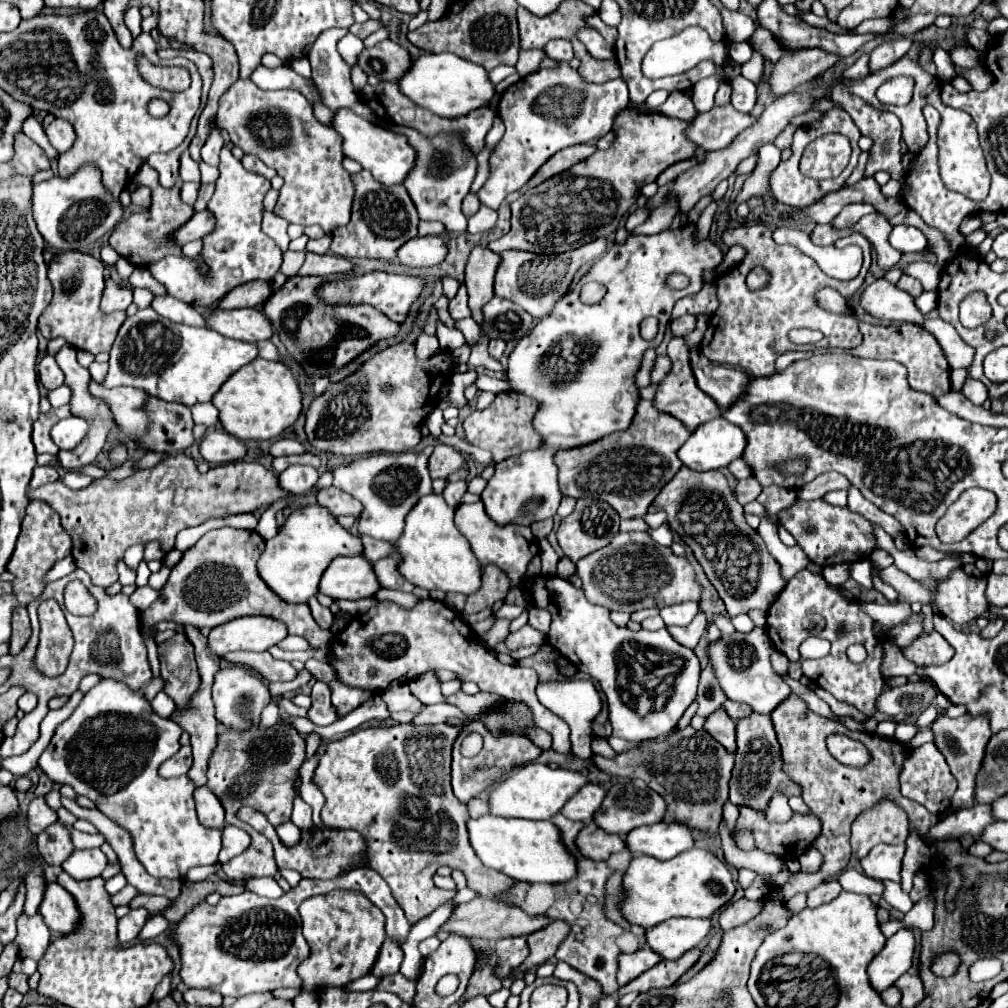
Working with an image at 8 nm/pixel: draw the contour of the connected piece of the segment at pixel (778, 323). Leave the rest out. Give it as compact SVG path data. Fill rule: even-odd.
M760 221L756 225L728 229L722 235L722 241L728 247L732 247L736 243L744 245L748 255L726 275L718 277L716 289L718 289L720 307L718 307L718 313L714 313L710 317L708 329L700 343L702 353L710 361L742 367L744 371L750 371L754 377L762 377L762 375L770 377L774 373L774 361L786 351L808 351L808 345L794 345L788 339L790 329L818 329L824 333L824 339L820 341L820 345L830 345L830 347L840 347L840 349L854 349L862 343L862 333L858 331L858 321L852 315L838 315L838 313L822 309L816 301L816 293L824 287L832 287L846 301L850 301L854 297L854 293L862 287L864 277L870 269L870 243L864 237L860 237L858 233L852 233L834 243L838 247L862 245L862 251L864 251L862 273L852 281L838 281L838 279L828 277L812 257L804 255L794 245L776 245L772 239L772 229L774 229L772 223ZM756 265L766 267L770 271L772 279L770 279L768 287L764 287L760 291L750 291L746 287L746 275Z

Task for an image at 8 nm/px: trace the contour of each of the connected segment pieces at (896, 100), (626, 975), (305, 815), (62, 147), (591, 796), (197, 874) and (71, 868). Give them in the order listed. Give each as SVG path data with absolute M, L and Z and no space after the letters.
M902 75L888 79L884 85L880 85L878 99L886 105L906 105L912 99L912 91L914 91L914 79Z
M642 949L636 953L628 953L628 955L620 955L620 967L618 967L618 983L626 985L632 979L636 979L638 975L642 975L644 971L652 969L654 965L658 965L662 961L662 957L652 951L652 949Z
M296 789L296 797L294 797L294 813L292 813L292 823L300 829L310 829L312 823L312 811L310 807L304 803L304 799L300 797L300 789Z
M56 119L54 123L46 125L44 127L50 143L60 151L60 153L66 153L72 145L74 145L74 139L76 139L76 133L72 129L72 125L64 119Z
M586 785L582 791L578 791L562 809L562 815L574 821L582 821L582 823L590 823L594 813L598 813L604 797L606 797L608 789L604 789L602 785Z
M216 863L216 865L210 865L210 867L192 867L192 869L184 875L184 879L186 879L186 881L204 881L206 877L218 873L220 867L222 867L222 863Z
M76 849L62 863L62 869L70 877L76 877L78 881L82 881L82 879L92 879L92 877L102 875L106 865L108 865L108 859L106 859L106 855L100 849L84 849L84 851Z

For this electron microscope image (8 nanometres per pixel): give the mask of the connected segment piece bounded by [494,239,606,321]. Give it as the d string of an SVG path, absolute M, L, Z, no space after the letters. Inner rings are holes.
M596 239L588 245L582 245L574 251L566 251L560 255L536 255L528 251L504 251L502 263L496 273L494 291L498 297L504 297L522 309L526 309L532 319L542 319L548 313L552 313L554 305L568 293L570 283L576 275L576 271L594 259L600 259L606 251L606 239Z

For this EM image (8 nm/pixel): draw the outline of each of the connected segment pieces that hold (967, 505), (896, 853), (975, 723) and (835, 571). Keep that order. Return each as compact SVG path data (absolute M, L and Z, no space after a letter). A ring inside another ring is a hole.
M968 489L936 523L942 543L958 543L996 511L996 495L986 489Z
M878 845L862 859L862 869L868 877L878 881L900 881L904 853L906 845Z
M942 715L940 719L934 721L934 733L936 733L936 745L938 749L944 753L952 775L958 781L958 789L952 795L952 809L964 809L964 807L972 807L974 805L974 789L976 789L976 775L982 767L984 761L984 751L986 751L986 743L990 741L992 733L990 733L990 725L988 721L984 721L982 717L972 717L972 715L962 715L958 719L950 719L948 715Z
M838 563L823 567L823 577L828 579L830 585L842 585L846 579L850 578L849 566L850 563Z

